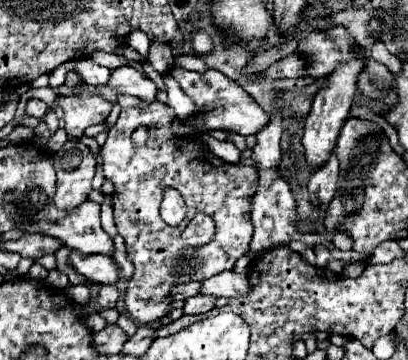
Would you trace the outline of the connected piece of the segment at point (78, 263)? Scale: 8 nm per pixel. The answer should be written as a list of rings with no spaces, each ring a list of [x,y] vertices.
[[[71,251],[69,263],[77,273],[93,283],[115,283],[119,279],[119,269],[107,255],[83,255],[81,251]]]

